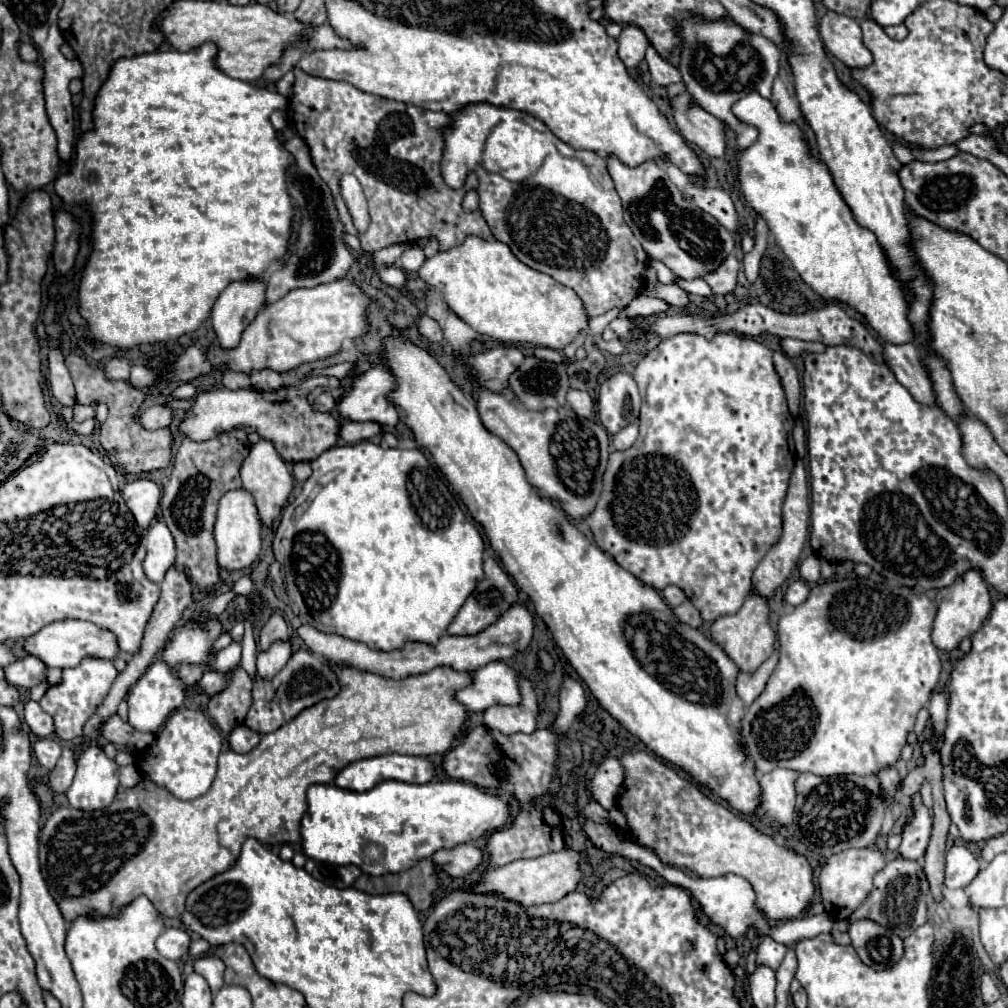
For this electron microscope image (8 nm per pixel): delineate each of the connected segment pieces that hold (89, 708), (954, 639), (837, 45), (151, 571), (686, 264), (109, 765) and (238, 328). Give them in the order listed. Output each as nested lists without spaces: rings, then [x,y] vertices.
[[[86,657],[78,667],[64,669],[62,683],[54,685],[46,691],[46,695],[40,699],[40,707],[54,717],[56,723],[56,735],[64,741],[72,741],[82,737],[82,727],[88,721],[88,717],[96,711],[96,705],[104,701],[108,689],[112,687],[112,681],[116,679],[118,671],[110,661],[104,659],[92,659]]]
[[[970,569],[954,585],[940,589],[936,595],[936,605],[938,605],[938,615],[934,619],[932,641],[942,653],[952,653],[954,649],[958,649],[962,639],[966,639],[974,631],[978,631],[992,607],[990,595],[988,595],[988,585],[984,583],[982,573],[978,569]]]
[[[828,11],[820,19],[820,37],[824,47],[846,67],[868,67],[872,63],[872,53],[862,43],[856,19]]]
[[[160,521],[152,523],[148,529],[148,545],[146,545],[146,559],[144,559],[144,573],[150,581],[160,583],[166,571],[176,561],[176,547],[168,527]]]
[[[608,157],[608,171],[624,205],[624,219],[640,241],[650,261],[662,261],[676,277],[692,281],[716,271],[734,251],[734,237],[712,215],[688,201],[654,161],[628,169],[616,157]]]
[[[90,745],[80,753],[76,765],[74,781],[66,791],[70,807],[82,811],[106,809],[118,791],[116,761],[108,759],[98,745]]]
[[[234,281],[218,297],[212,309],[212,329],[222,349],[234,349],[244,329],[256,317],[264,303],[264,283]]]

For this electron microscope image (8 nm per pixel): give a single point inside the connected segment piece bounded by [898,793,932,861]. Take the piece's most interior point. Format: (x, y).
(915, 834)

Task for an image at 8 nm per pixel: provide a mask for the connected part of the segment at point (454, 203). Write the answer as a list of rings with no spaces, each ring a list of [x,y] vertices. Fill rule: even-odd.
[[[294,69],[296,81],[288,107],[292,111],[290,125],[310,147],[314,167],[334,195],[334,205],[344,229],[358,235],[352,217],[340,197],[338,181],[344,173],[352,173],[368,199],[372,223],[360,237],[362,251],[374,253],[394,243],[416,243],[420,239],[438,239],[440,251],[448,251],[468,235],[490,241],[492,231],[482,213],[476,209],[466,213],[462,199],[466,191],[478,187],[478,179],[466,181],[462,191],[450,189],[440,171],[444,153],[444,127],[450,125],[450,115],[424,111],[414,105],[370,95],[346,81],[312,77]]]

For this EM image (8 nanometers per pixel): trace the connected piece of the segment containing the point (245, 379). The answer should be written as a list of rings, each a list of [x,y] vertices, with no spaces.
[[[222,371],[222,383],[224,387],[228,389],[244,389],[244,387],[250,387],[250,375],[248,373],[240,373],[240,371]]]

